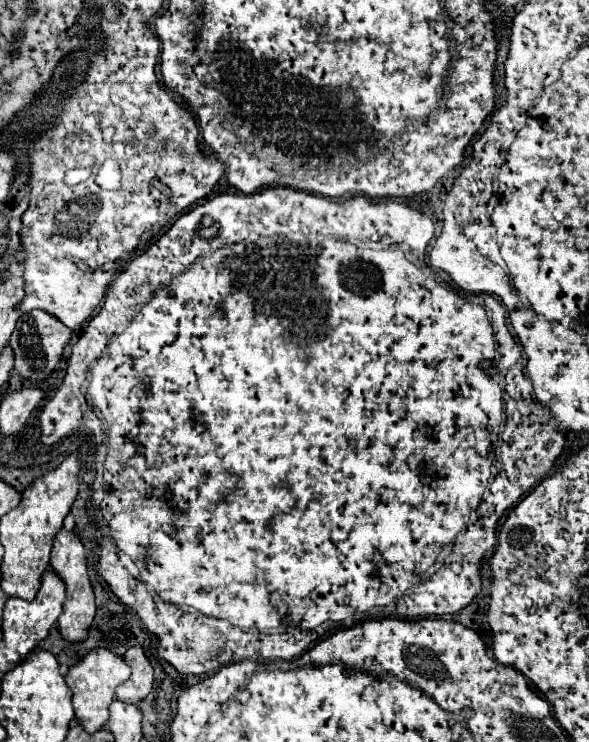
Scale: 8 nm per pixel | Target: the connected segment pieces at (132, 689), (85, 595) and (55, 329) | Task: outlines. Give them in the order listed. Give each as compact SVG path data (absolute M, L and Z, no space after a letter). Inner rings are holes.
M142 646L128 648L128 652L124 654L124 660L132 668L132 674L124 684L120 684L116 688L114 698L120 700L120 702L136 704L136 702L140 702L142 698L146 698L150 694L152 684L154 684L154 670L152 670L148 658L144 656Z
M60 530L54 538L54 548L50 554L50 568L54 574L60 576L60 580L66 584L66 602L64 602L64 612L58 618L58 630L68 642L82 642L88 638L88 628L94 620L96 614L96 604L94 604L94 592L92 584L88 580L88 568L86 568L86 550L80 542L80 538L74 532Z
M32 310L28 318L20 318L16 332L12 332L10 348L14 350L14 370L28 382L26 386L40 386L58 366L64 356L64 346L70 342L72 330L66 328L58 318L44 314L42 310Z

